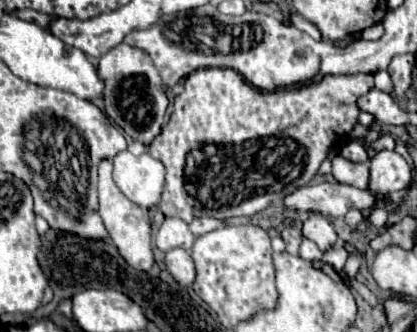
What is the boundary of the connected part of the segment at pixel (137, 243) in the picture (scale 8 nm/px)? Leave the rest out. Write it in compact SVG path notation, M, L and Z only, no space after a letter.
M103 159L99 163L99 215L105 223L105 229L109 231L111 241L119 249L121 257L139 271L147 271L153 267L153 251L151 251L151 225L149 225L149 215L145 207L135 205L129 201L115 185L113 181L113 161Z

